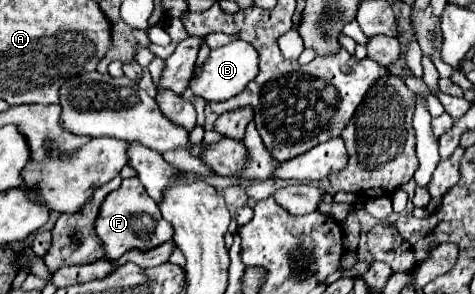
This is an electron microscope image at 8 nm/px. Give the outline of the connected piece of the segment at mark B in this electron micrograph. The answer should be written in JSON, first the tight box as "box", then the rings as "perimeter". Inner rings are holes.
{"box":[188,40,258,102],"perimeter":[[[232,40],[230,44],[210,52],[208,60],[200,68],[200,72],[192,76],[188,86],[192,94],[202,98],[204,102],[224,102],[240,94],[248,86],[248,82],[252,82],[256,76],[258,76],[258,52],[244,40]]]}

